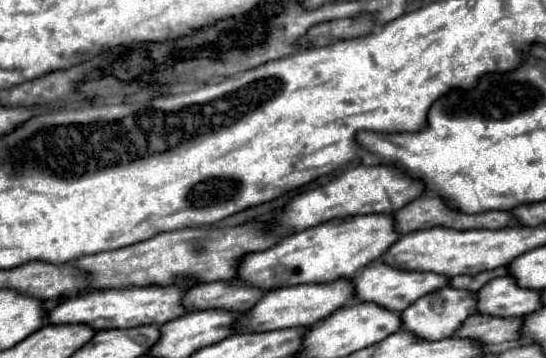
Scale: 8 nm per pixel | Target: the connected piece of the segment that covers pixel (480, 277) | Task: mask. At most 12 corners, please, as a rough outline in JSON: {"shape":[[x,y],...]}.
{"shape":[[506,266],[476,276],[454,276],[452,288],[480,290],[488,280],[504,276]]}

